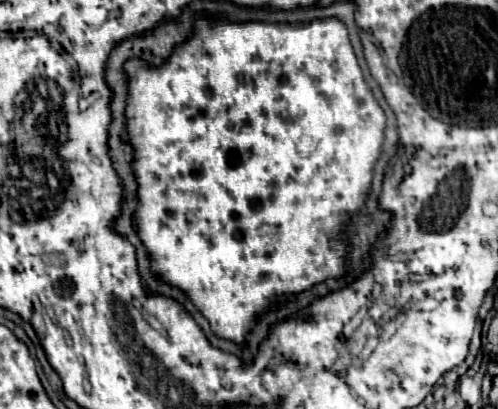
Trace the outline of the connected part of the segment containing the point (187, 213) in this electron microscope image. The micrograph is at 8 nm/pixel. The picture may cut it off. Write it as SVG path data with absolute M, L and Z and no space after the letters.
M198 20L196 22L196 34L194 38L190 38L188 42L184 42L182 46L174 48L172 56L162 64L162 66L148 66L146 62L142 60L128 60L124 64L124 70L128 72L128 92L130 92L130 98L128 98L128 108L126 108L126 116L128 116L128 142L134 146L136 150L136 160L134 160L134 174L136 174L136 180L138 180L138 210L136 210L136 224L138 224L138 236L140 240L144 242L146 250L150 252L150 258L152 258L152 270L158 272L164 282L172 284L172 286L178 286L182 288L188 298L198 306L198 310L208 318L212 330L220 336L220 338L228 338L228 340L234 340L238 344L244 344L244 336L246 332L250 330L252 322L254 322L254 316L266 308L270 302L282 298L284 294L296 294L296 292L302 292L302 290L308 290L314 282L322 282L330 276L342 276L348 268L346 268L346 262L344 262L344 254L346 254L346 246L342 244L340 240L340 232L342 232L342 224L346 220L346 214L350 212L356 212L362 202L364 202L364 196L366 192L370 190L370 182L372 182L372 168L374 168L374 162L380 154L380 148L382 148L382 142L384 142L384 126L386 126L386 116L382 112L382 108L378 106L378 102L374 100L372 92L368 90L364 78L362 78L362 70L356 62L356 56L354 56L354 50L350 46L350 40L348 40L348 30L342 22L338 20L320 20L320 22L310 22L310 24L298 24L298 26L292 26L292 24L262 24L262 22L248 22L248 24L230 24L230 22L216 22L216 24L210 24L208 20Z

